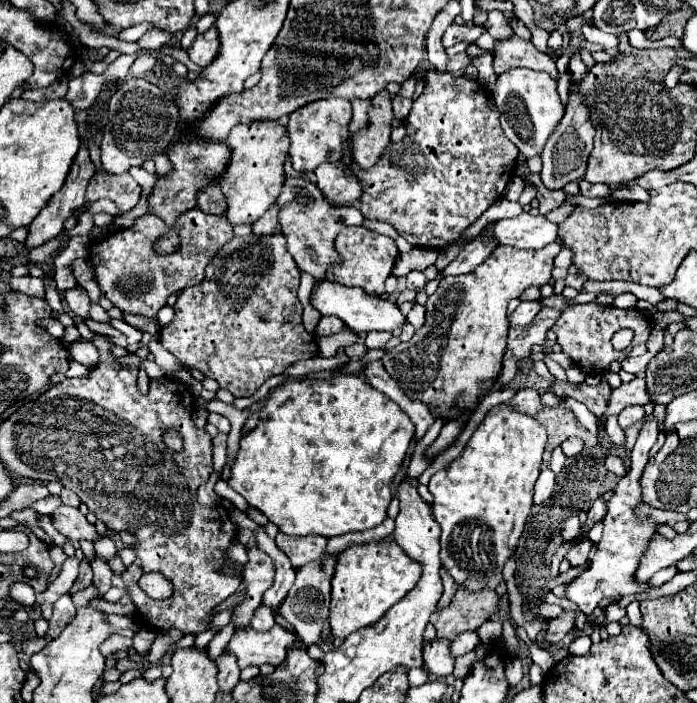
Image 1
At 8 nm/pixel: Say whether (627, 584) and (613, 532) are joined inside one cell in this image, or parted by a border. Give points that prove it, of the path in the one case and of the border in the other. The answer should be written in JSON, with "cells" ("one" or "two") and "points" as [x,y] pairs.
{"cells":"one","points":[[621,564]]}

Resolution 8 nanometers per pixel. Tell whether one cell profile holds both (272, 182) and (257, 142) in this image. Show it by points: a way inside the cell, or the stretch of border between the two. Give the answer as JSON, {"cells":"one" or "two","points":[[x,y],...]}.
{"cells":"one","points":[[265,174]]}

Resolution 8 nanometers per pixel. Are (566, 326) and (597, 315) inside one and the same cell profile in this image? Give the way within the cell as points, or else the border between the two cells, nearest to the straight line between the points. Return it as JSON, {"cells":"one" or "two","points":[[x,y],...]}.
{"cells":"one","points":[[595,309]]}

